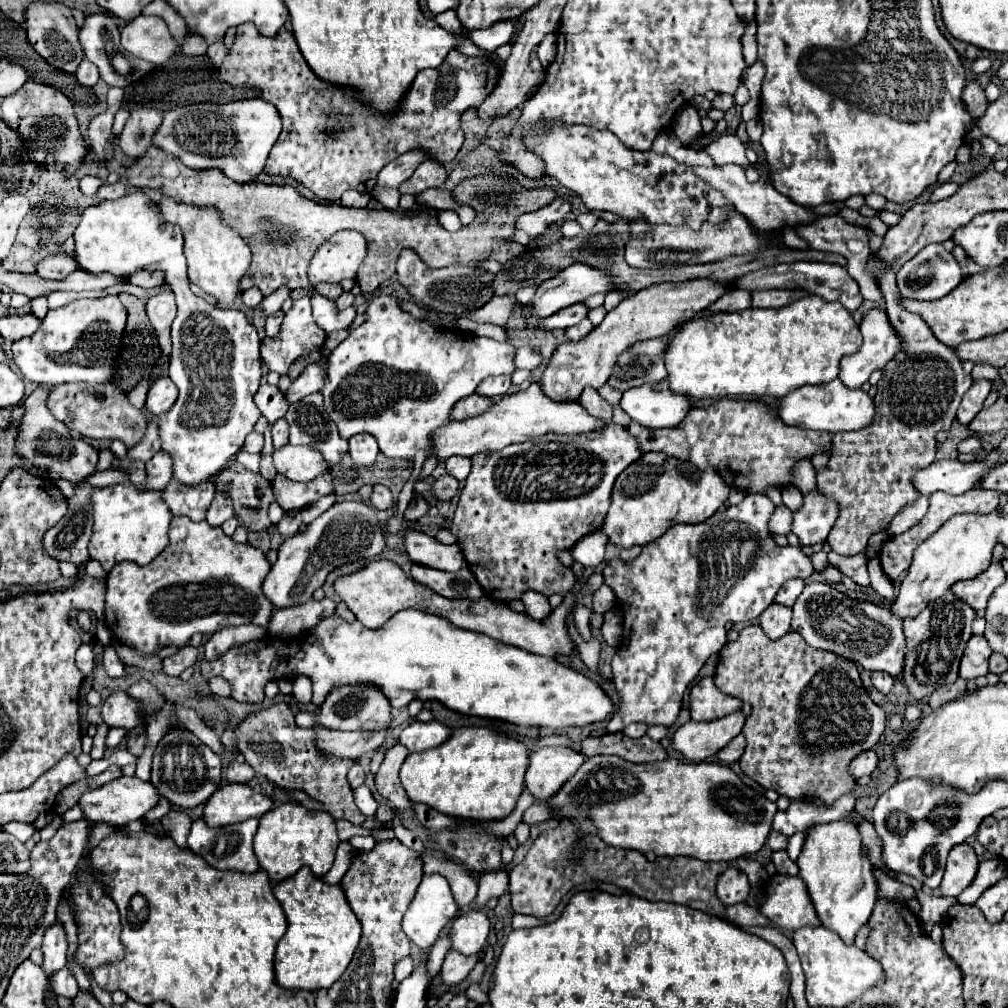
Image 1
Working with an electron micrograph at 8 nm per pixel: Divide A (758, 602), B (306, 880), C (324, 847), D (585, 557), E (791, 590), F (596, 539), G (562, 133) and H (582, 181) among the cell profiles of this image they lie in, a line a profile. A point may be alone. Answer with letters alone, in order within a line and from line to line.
A
B
C
D F
E
G H

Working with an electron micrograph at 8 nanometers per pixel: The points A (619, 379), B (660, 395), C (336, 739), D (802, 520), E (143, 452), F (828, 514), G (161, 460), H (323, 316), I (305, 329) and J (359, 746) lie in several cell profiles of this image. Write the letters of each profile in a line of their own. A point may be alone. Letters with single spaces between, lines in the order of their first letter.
A
B
C J
D F
E
G
H
I

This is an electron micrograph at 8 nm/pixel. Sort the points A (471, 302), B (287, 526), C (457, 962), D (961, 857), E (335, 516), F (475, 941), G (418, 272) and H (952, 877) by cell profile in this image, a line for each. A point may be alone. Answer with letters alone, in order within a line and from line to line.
A G
B
C
D H
E
F

